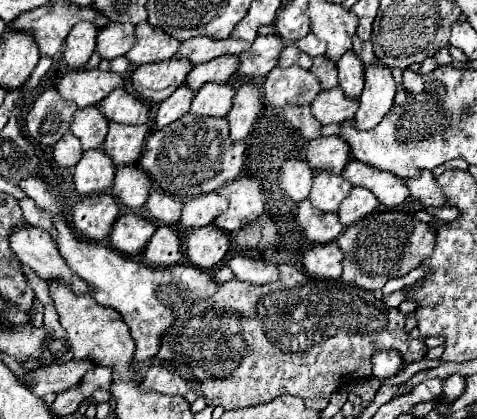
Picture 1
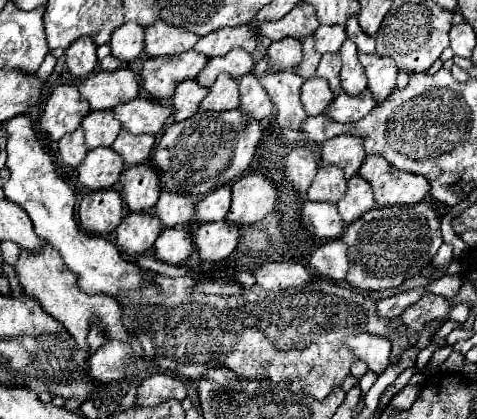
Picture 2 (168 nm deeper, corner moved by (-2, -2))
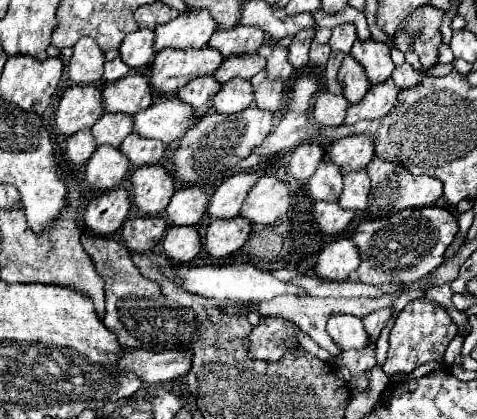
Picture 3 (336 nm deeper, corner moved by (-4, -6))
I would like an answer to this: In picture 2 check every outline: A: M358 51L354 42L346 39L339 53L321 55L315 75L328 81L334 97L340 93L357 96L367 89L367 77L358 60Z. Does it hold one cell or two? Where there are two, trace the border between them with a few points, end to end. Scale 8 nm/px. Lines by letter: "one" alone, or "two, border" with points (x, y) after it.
A: two, border (339, 53), (338, 55), (341, 60), (339, 79), (343, 92)

